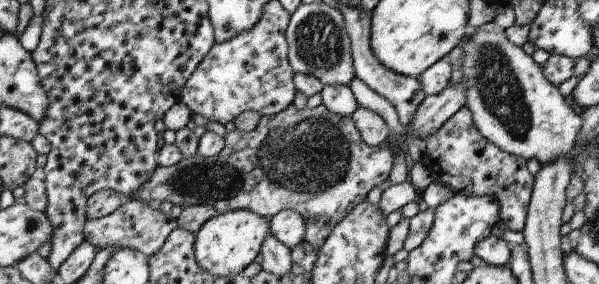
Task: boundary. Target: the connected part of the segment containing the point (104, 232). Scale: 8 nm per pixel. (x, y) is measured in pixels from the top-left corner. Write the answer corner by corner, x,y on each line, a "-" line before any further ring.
139,199
125,200
125,202
110,215
100,219
88,219
84,227
84,240
90,242
96,252
109,248
133,249
151,257
160,250
168,240
168,236
179,226
177,219
160,210
153,210
149,203

